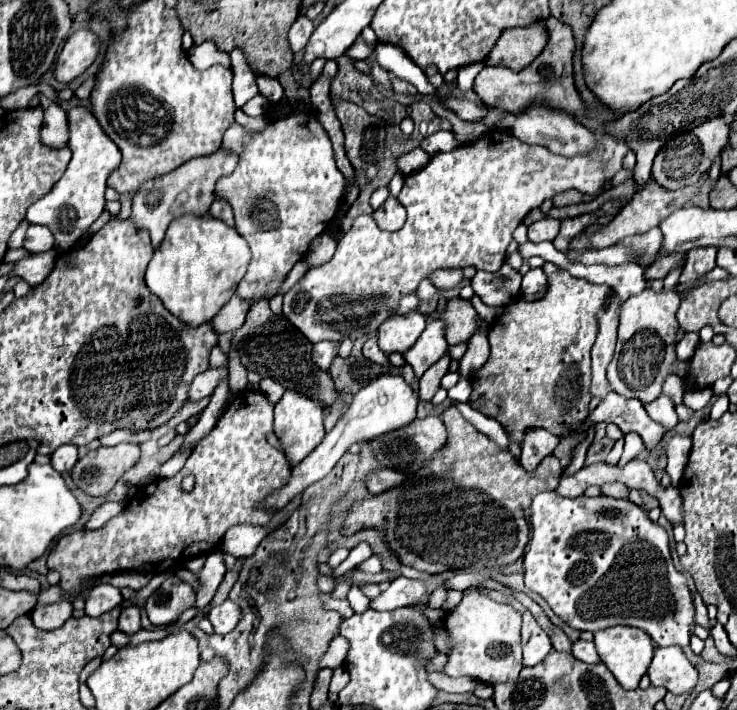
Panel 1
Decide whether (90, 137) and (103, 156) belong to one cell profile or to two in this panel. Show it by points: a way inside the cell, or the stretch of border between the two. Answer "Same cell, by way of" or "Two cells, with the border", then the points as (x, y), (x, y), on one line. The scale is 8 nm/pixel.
Same cell, by way of (92, 152)

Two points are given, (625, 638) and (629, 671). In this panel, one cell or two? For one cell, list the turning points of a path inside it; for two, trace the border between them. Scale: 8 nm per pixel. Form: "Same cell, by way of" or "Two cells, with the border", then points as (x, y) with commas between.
Same cell, by way of (623, 655)

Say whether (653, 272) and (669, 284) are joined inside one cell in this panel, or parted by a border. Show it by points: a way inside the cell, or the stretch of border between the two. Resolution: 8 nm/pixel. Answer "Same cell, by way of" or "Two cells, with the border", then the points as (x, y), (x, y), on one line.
Two cells, with the border (662, 280), (664, 280), (664, 278), (670, 273), (670, 271), (678, 267), (678, 265), (680, 265), (680, 263), (684, 261), (685, 254)

